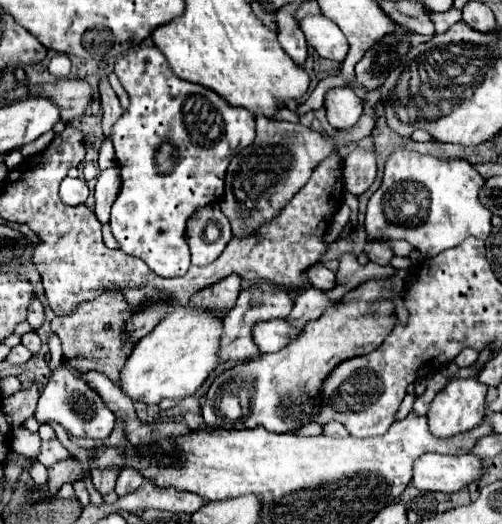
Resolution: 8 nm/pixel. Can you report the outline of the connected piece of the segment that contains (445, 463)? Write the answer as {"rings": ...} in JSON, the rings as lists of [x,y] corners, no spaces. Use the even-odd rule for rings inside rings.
{"rings":[[[426,453],[414,461],[412,485],[422,491],[454,493],[478,481],[484,473],[484,459],[466,455]]]}

